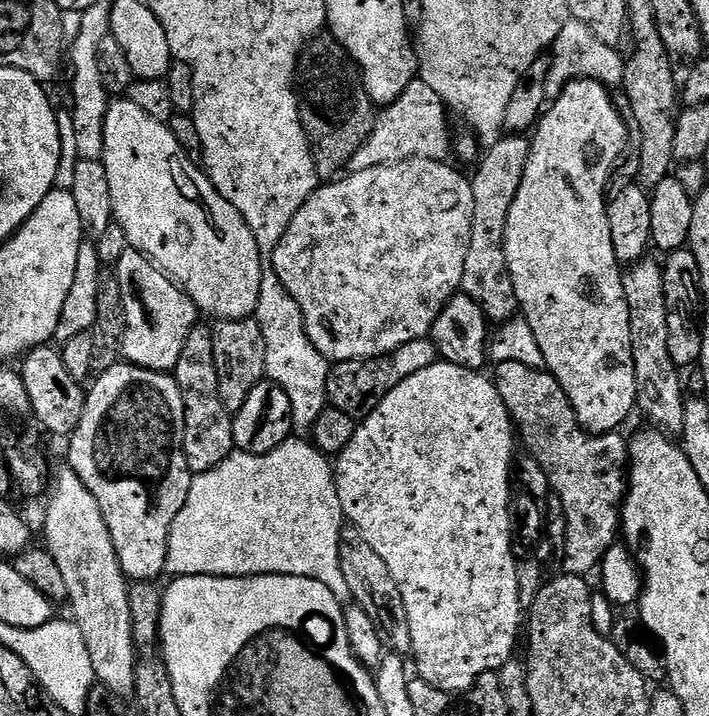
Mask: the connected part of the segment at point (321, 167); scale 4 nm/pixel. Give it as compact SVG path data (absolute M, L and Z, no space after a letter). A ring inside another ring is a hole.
M320 34L308 41L300 54L296 74L300 121L312 151L316 175L321 181L331 182L351 165L354 154L366 142L376 125L378 108L366 90L360 67L331 34Z

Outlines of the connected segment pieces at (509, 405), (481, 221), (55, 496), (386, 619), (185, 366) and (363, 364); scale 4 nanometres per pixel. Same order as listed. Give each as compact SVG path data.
M502 362L496 364L494 383L502 402L512 419L518 440L525 444L527 455L534 457L549 479L551 495L562 498L562 510L566 510L566 538L562 545L564 551L563 571L570 576L587 577L588 572L595 573L604 563L604 556L617 547L618 533L622 528L622 509L624 493L628 482L630 457L629 441L620 437L619 431L593 434L583 428L566 398L566 390L558 386L552 373L544 368L531 368L521 362Z
M505 134L479 157L475 165L476 173L471 173L470 176L474 190L474 218L470 226L470 250L466 250L466 270L462 270L460 286L463 295L474 298L474 302L482 306L484 315L492 322L509 321L518 312L514 286L504 253L504 239L506 218L518 194L518 186L522 182L531 149L527 135Z
M61 466L51 477L47 500L43 543L62 570L67 603L72 604L70 616L78 630L82 630L82 638L86 638L86 650L90 650L90 662L94 662L97 681L105 684L115 696L132 698L138 649L132 638L130 581L118 562L114 538L110 538L98 498L86 490L82 478L78 478L73 468Z
M345 526L340 531L340 565L342 578L346 578L346 586L350 586L352 600L374 621L374 630L378 630L378 638L382 638L385 649L389 653L411 653L410 622L406 618L406 606L402 602L402 590L398 590L398 582L390 574L390 566L382 562L378 550L362 538L357 528Z
M197 322L186 338L186 346L182 346L182 354L178 354L178 362L174 369L178 382L178 390L184 403L184 453L186 466L194 474L214 470L227 456L231 456L236 443L232 429L233 413L222 406L222 398L218 394L218 366L214 366L214 338L211 327L204 322Z
M431 338L406 342L406 346L398 346L388 356L375 356L372 360L337 360L328 369L328 402L331 407L342 410L354 418L363 418L370 413L398 386L398 382L406 382L410 374L418 374L418 370L426 370L426 366L438 363L436 343Z

